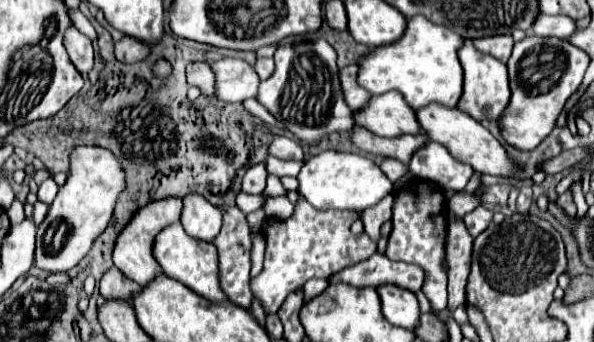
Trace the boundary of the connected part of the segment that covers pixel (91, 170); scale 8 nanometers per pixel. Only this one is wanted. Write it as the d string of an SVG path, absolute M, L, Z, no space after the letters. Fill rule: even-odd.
M77 147L71 153L71 173L51 203L45 221L37 229L35 265L47 273L63 273L73 269L91 249L93 241L105 231L115 201L125 187L125 173L111 151L101 147ZM65 223L67 231L57 235L57 225Z

